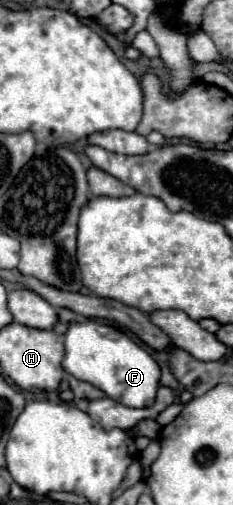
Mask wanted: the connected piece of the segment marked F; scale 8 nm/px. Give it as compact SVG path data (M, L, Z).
M98 321L72 323L64 335L66 355L62 367L72 377L92 383L110 399L128 407L148 407L160 387L160 367L148 351L134 343L126 333Z

